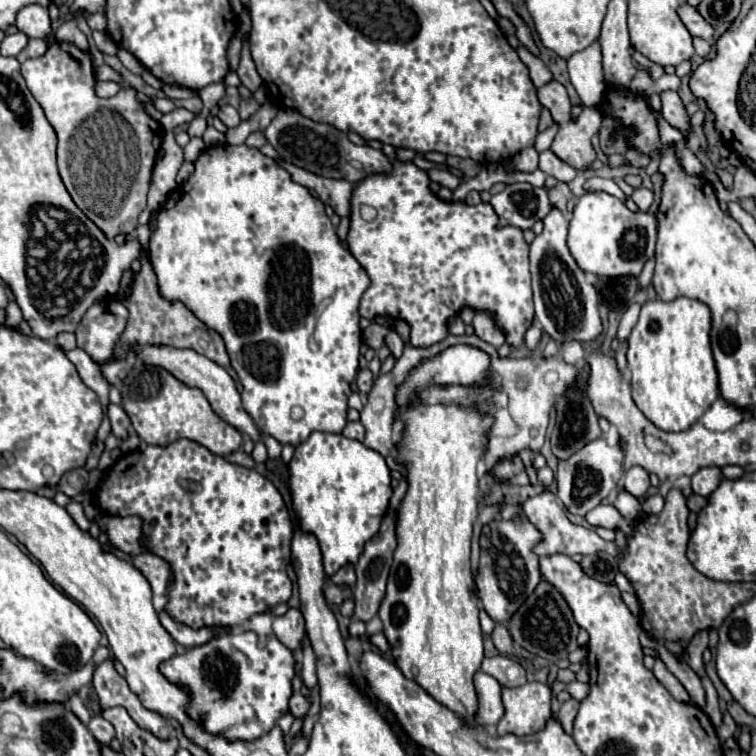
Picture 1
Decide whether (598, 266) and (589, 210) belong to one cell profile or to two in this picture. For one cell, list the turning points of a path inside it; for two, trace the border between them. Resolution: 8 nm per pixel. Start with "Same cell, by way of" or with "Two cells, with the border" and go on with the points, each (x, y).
Same cell, by way of (598, 238)

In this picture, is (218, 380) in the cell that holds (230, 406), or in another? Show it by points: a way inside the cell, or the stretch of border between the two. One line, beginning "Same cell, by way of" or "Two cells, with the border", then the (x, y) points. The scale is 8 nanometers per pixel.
Same cell, by way of (230, 386)

